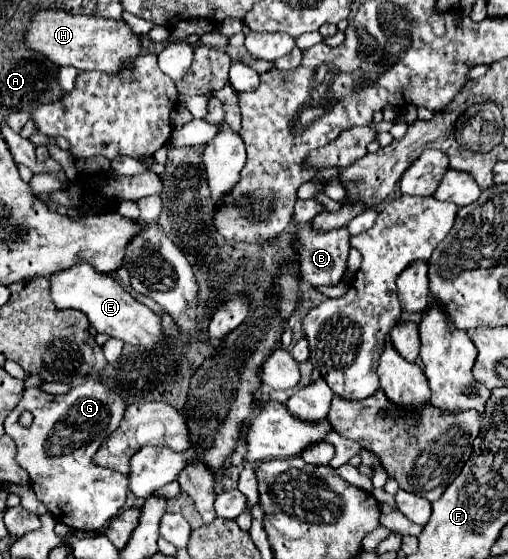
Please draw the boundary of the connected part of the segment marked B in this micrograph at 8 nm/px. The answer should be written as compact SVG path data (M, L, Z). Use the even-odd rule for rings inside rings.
M298 200L294 208L294 218L298 220L300 228L296 230L296 240L298 240L298 262L300 262L300 276L304 282L312 284L314 288L320 286L336 286L344 272L346 272L346 260L348 260L348 250L350 250L350 234L346 228L330 230L330 232L316 232L310 230L310 220L322 212L322 206L316 200Z

